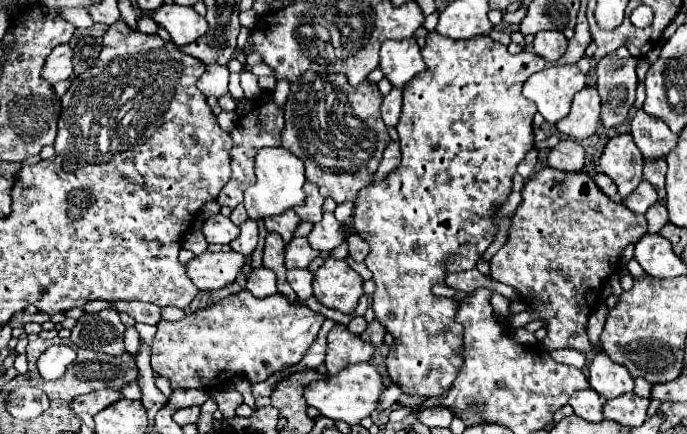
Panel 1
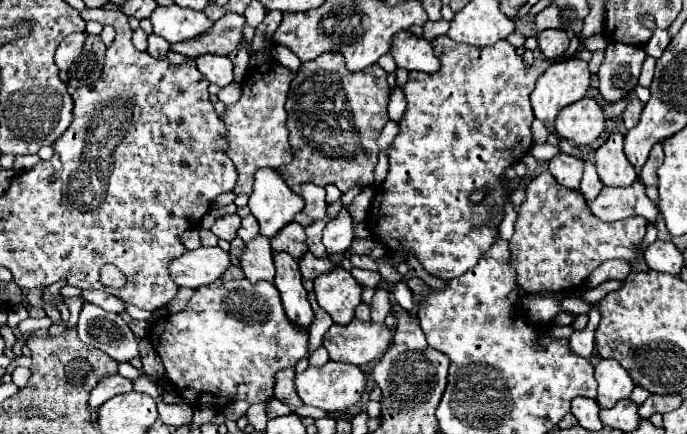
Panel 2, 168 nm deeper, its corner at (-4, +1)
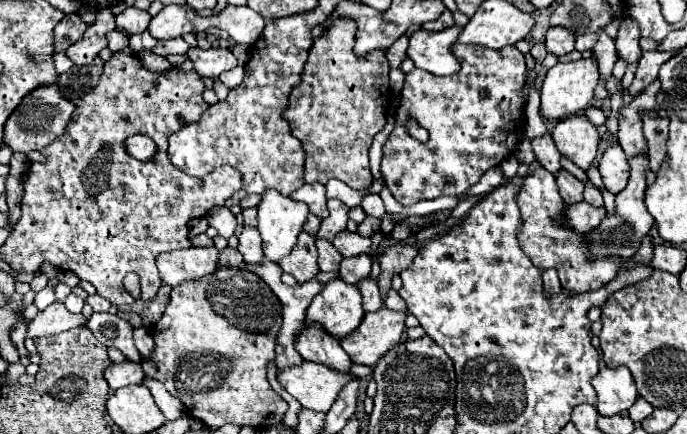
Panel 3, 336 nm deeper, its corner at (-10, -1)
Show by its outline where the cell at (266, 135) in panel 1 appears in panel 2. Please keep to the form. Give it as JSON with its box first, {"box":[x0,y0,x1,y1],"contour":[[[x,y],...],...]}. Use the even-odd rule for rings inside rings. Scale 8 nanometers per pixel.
{"box":[220,60,296,194],"contour":[[[276,60],[250,66],[248,72],[250,74],[246,74],[242,82],[240,100],[236,104],[226,106],[224,114],[220,116],[226,126],[226,140],[228,140],[226,154],[230,156],[230,160],[234,162],[238,170],[238,182],[236,182],[234,194],[250,194],[254,184],[254,174],[260,168],[278,168],[292,160],[284,102],[296,72],[288,70]]]}

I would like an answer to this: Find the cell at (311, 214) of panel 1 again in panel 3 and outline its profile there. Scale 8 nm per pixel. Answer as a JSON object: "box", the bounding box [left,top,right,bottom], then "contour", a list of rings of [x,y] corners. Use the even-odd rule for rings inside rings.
{"box":[290,184,328,218],"contour":[[[304,184],[302,188],[294,190],[290,194],[290,198],[294,200],[300,200],[300,202],[306,202],[310,212],[320,216],[320,218],[326,218],[328,216],[328,208],[326,208],[326,188],[322,184]]]}

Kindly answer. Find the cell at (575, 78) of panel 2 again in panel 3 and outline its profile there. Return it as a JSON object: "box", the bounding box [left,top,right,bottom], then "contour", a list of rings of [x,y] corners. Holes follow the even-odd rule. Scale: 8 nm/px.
{"box":[540,58,598,122],"contour":[[[580,58],[576,62],[560,62],[554,68],[548,70],[544,84],[542,84],[542,104],[540,104],[540,114],[548,120],[548,122],[556,122],[562,118],[568,118],[572,114],[578,114],[582,110],[586,110],[590,106],[590,100],[594,96],[594,88],[598,84],[598,68],[594,66],[594,62],[590,58]]]}

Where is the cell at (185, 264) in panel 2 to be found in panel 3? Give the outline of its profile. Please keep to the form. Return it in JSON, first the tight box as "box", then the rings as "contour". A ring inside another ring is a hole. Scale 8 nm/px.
{"box":[156,248,218,286],"contour":[[[188,248],[164,252],[156,258],[162,282],[168,286],[180,286],[188,280],[200,280],[202,276],[214,274],[218,270],[218,248]]]}

